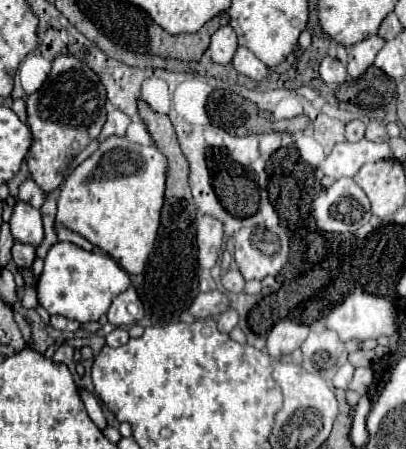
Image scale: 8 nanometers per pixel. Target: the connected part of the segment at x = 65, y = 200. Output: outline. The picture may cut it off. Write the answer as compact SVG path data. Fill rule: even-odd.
M110 136L98 146L98 150L90 158L86 158L68 176L60 192L60 198L58 198L56 222L82 234L94 246L98 246L108 256L112 256L128 274L142 274L148 262L148 256L154 248L158 228L160 228L160 212L164 206L166 176L168 176L168 162L164 160L158 148L144 148L138 144L130 144L124 138Z

